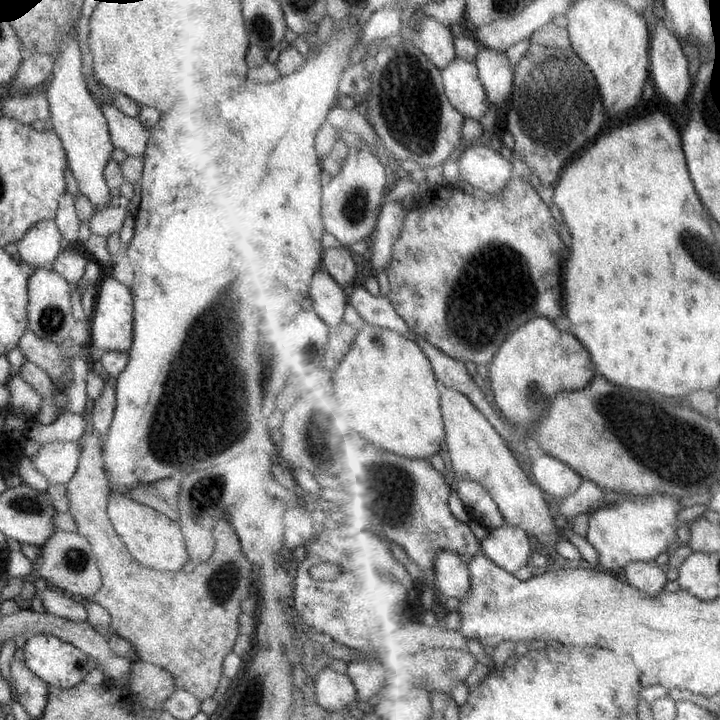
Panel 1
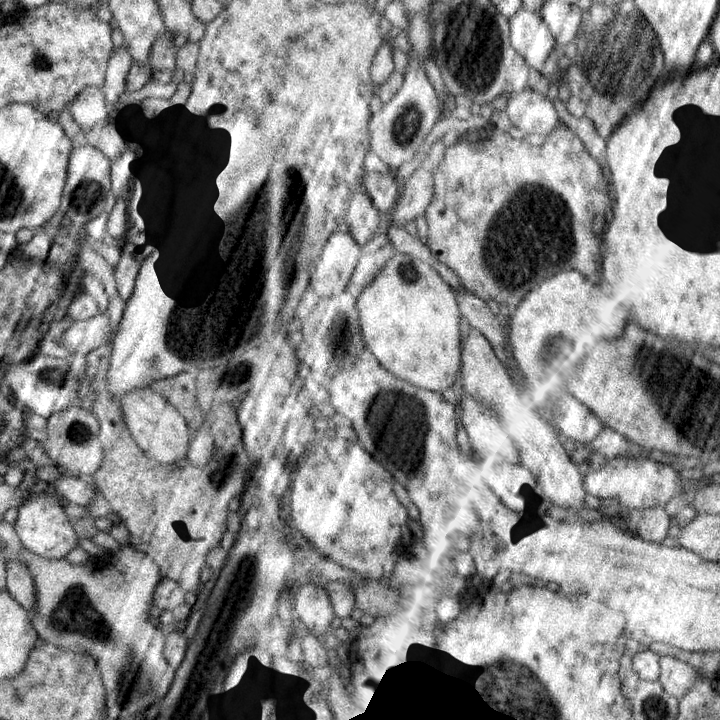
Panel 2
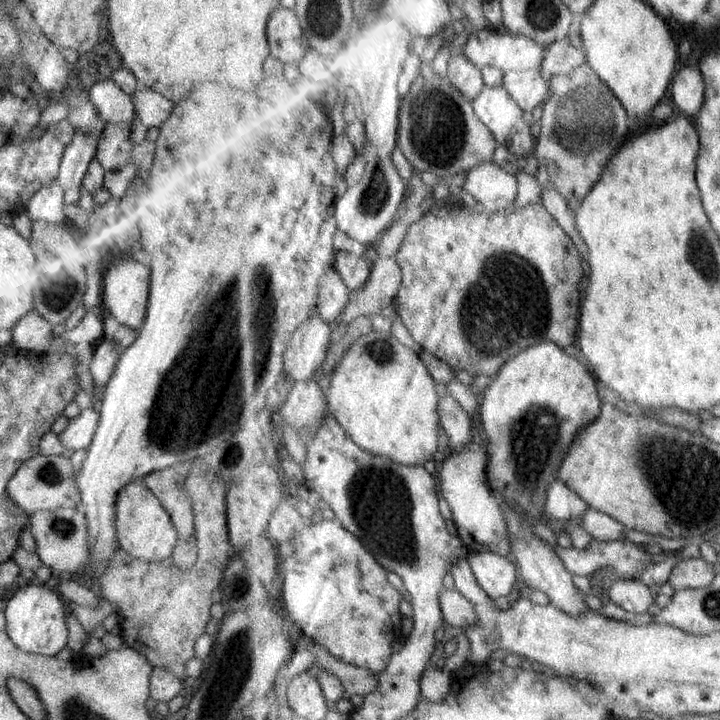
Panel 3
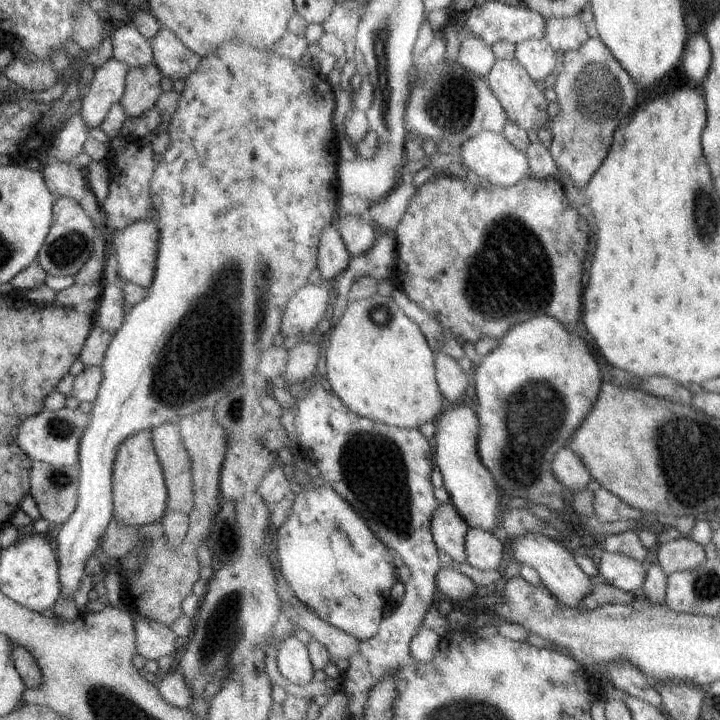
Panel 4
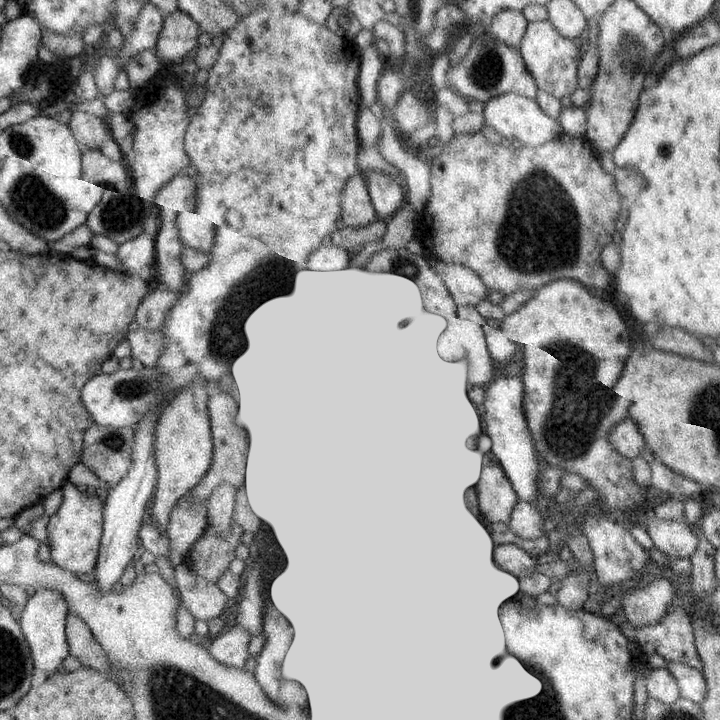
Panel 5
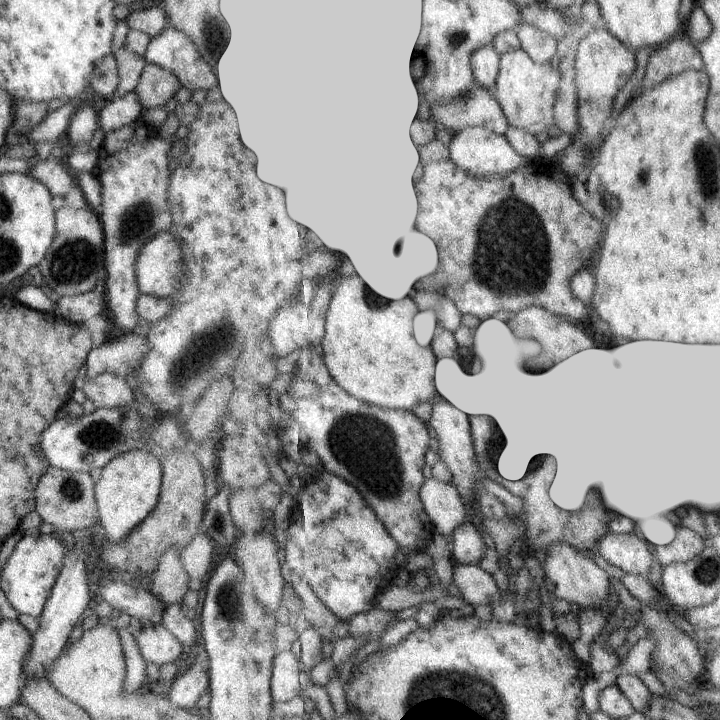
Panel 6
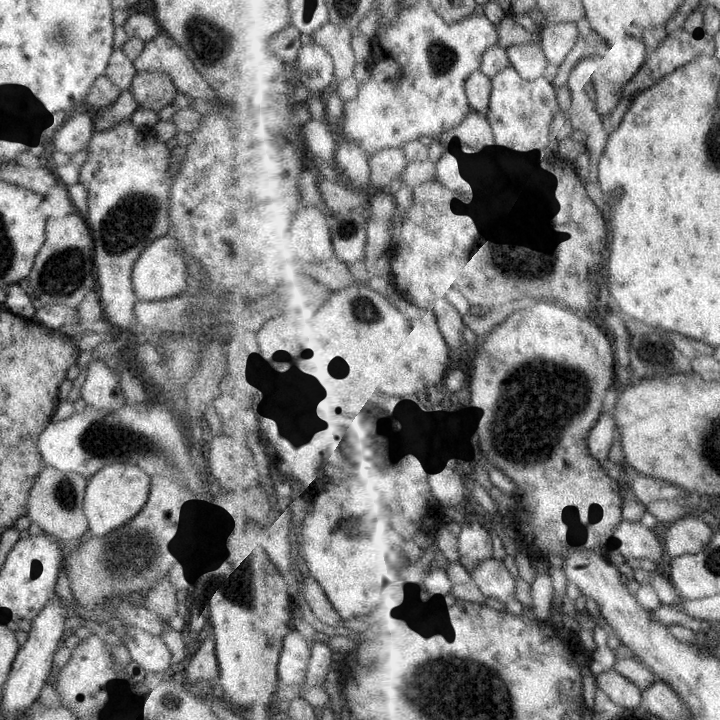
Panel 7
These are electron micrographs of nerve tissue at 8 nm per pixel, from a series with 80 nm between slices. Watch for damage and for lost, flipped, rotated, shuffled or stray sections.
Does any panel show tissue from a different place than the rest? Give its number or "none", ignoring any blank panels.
none

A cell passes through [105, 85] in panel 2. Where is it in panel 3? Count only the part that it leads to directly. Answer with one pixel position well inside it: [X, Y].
[76, 157]

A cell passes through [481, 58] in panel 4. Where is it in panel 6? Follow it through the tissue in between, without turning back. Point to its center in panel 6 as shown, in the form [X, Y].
[486, 62]

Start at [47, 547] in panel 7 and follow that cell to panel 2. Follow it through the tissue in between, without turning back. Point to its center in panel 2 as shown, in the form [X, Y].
[41, 526]

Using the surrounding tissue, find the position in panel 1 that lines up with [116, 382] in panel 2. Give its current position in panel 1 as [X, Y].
[108, 498]

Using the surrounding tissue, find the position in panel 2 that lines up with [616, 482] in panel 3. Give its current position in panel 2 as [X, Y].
[640, 407]

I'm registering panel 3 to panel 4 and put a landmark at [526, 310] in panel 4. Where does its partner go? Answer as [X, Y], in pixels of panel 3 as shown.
[525, 339]

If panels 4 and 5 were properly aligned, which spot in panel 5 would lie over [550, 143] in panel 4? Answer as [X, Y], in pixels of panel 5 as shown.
[578, 102]

